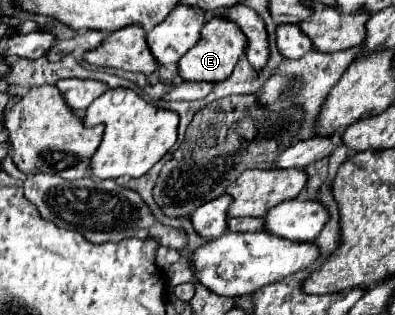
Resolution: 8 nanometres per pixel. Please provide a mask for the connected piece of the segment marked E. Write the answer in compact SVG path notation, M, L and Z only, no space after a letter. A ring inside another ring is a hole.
M212 18L204 24L204 30L200 34L200 42L196 42L194 48L190 48L180 60L178 60L178 74L182 80L196 80L196 82L224 82L238 58L244 54L246 50L246 38L244 34L238 30L238 26L234 26L230 20L224 18Z

